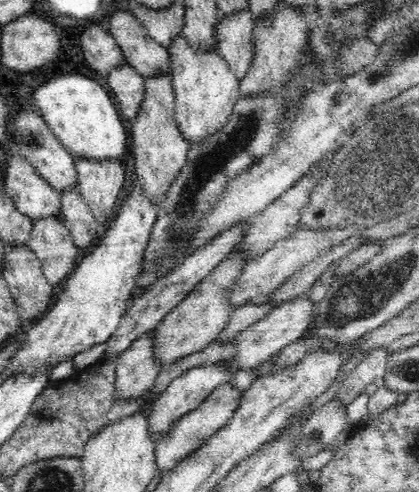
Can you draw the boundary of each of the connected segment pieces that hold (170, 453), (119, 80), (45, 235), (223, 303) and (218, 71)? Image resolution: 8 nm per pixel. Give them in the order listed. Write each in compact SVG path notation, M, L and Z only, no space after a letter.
M230 382L218 386L214 392L207 396L198 408L187 412L181 416L173 427L156 442L155 459L157 464L158 476L173 469L183 458L186 458L192 451L200 448L205 440L208 440L217 430L228 424L230 417L234 414L243 392L234 389Z
M122 64L114 68L106 76L106 84L110 88L109 93L116 99L120 117L133 122L141 111L142 100L144 100L144 78L130 66Z
M56 217L33 220L26 245L35 252L44 276L52 286L64 282L78 264L78 247L66 225Z
M246 251L230 253L219 262L185 299L173 308L160 322L155 330L154 359L162 366L174 363L176 359L184 358L194 352L204 350L226 328L229 322L232 305L228 301L228 290L240 278L242 270L249 263Z
M182 34L172 39L167 50L170 53L177 127L188 143L199 143L218 134L218 130L228 124L233 106L241 96L241 80L215 50L195 50Z

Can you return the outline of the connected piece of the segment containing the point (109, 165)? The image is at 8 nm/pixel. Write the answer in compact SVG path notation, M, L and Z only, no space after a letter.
M73 155L77 188L98 223L114 218L116 202L124 186L124 167L116 159L96 161Z

